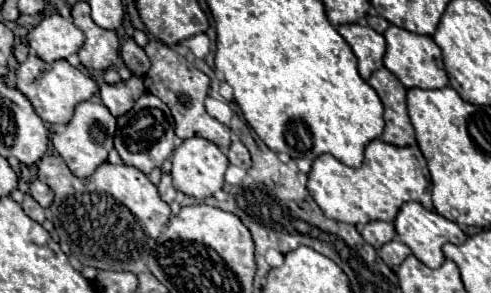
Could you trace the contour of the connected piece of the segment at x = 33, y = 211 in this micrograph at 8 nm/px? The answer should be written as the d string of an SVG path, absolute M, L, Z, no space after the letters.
M25 194L25 200L23 200L21 206L23 206L25 214L27 214L29 218L33 218L35 222L43 222L43 220L45 220L45 210L33 200L31 194Z

